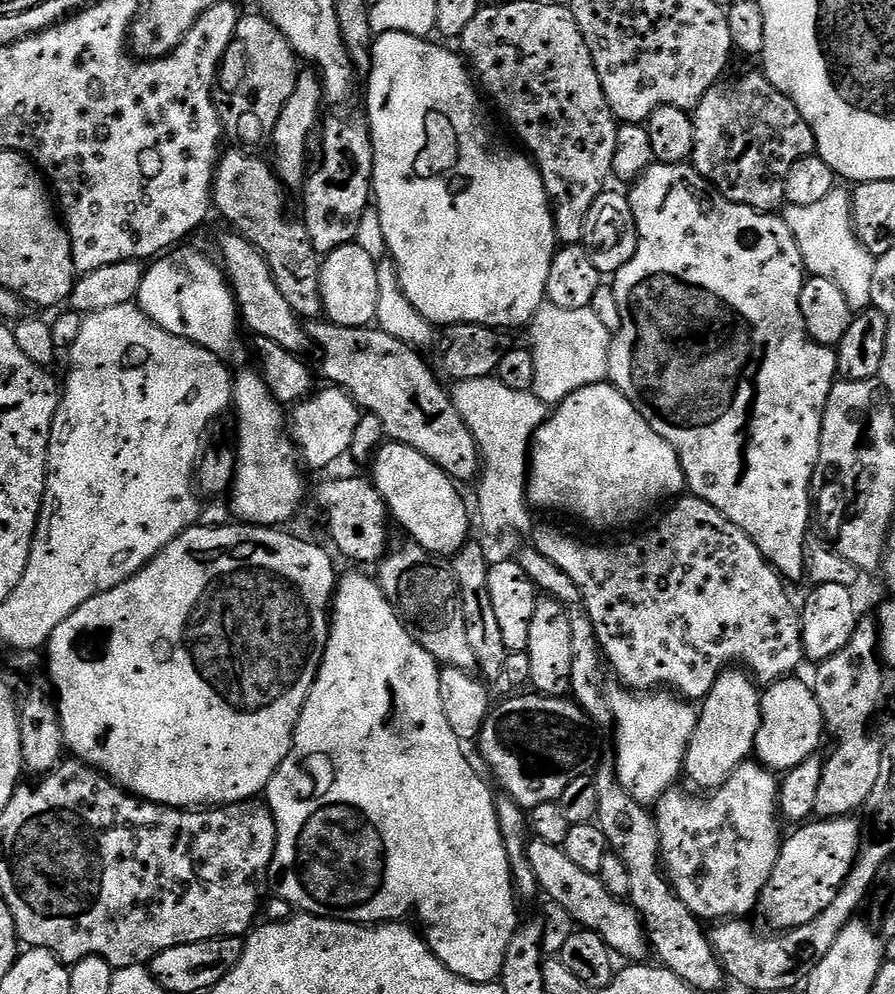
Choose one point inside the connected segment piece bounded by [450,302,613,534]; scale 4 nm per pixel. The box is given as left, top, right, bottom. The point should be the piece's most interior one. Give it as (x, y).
(571, 348)

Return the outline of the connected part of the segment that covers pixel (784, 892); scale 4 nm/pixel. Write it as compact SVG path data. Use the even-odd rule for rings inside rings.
M837 816L835 818L816 818L805 822L795 829L792 837L785 839L780 845L778 862L774 862L774 870L760 892L758 901L759 911L764 911L764 916L773 924L773 929L787 930L806 926L806 922L814 922L828 904L834 902L842 882L846 882L846 874L854 866L856 851L860 845L862 824L859 819L852 816Z

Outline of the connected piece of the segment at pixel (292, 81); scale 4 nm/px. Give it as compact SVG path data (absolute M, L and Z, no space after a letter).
M244 14L237 19L236 33L232 35L230 46L224 52L224 59L216 73L216 82L212 89L212 101L216 104L220 127L236 140L244 144L260 144L269 139L282 114L282 106L290 102L290 94L294 94L298 75L298 57L288 45L288 39L278 31L267 16Z

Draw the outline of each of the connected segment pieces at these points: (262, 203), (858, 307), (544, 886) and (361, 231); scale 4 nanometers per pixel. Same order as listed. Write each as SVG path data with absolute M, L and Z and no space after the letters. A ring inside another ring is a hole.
M225 151L216 166L216 178L212 181L212 202L215 211L229 220L239 235L261 252L278 282L278 290L296 315L305 321L319 321L324 312L320 293L321 257L310 246L310 234L299 219L288 216L286 189L271 163L247 156L244 152Z
M837 186L811 206L794 206L788 204L783 209L782 218L790 226L790 234L802 250L802 262L809 277L826 278L842 290L846 297L846 306L853 314L867 312L872 308L872 291L874 290L874 270L877 257L856 237L852 225L852 197L849 189Z
M535 838L528 841L528 857L540 883L541 893L545 897L548 895L551 903L566 906L566 910L570 910L570 918L574 918L581 929L597 932L613 953L620 955L621 952L625 956L625 961L644 962L649 959L650 943L640 913L631 903L612 896L597 873L574 866L574 862L566 858L563 847L555 848L550 846L550 842Z
M370 206L366 214L362 214L362 222L358 226L358 234L354 241L370 258L374 258L376 269L378 270L378 310L376 311L375 323L379 329L386 334L393 335L405 344L412 345L417 350L424 350L424 347L431 345L434 340L434 326L414 306L410 306L410 298L400 289L400 279L396 273L396 264L388 256L388 247L386 246L386 234L382 234L382 218L378 214L375 206Z

